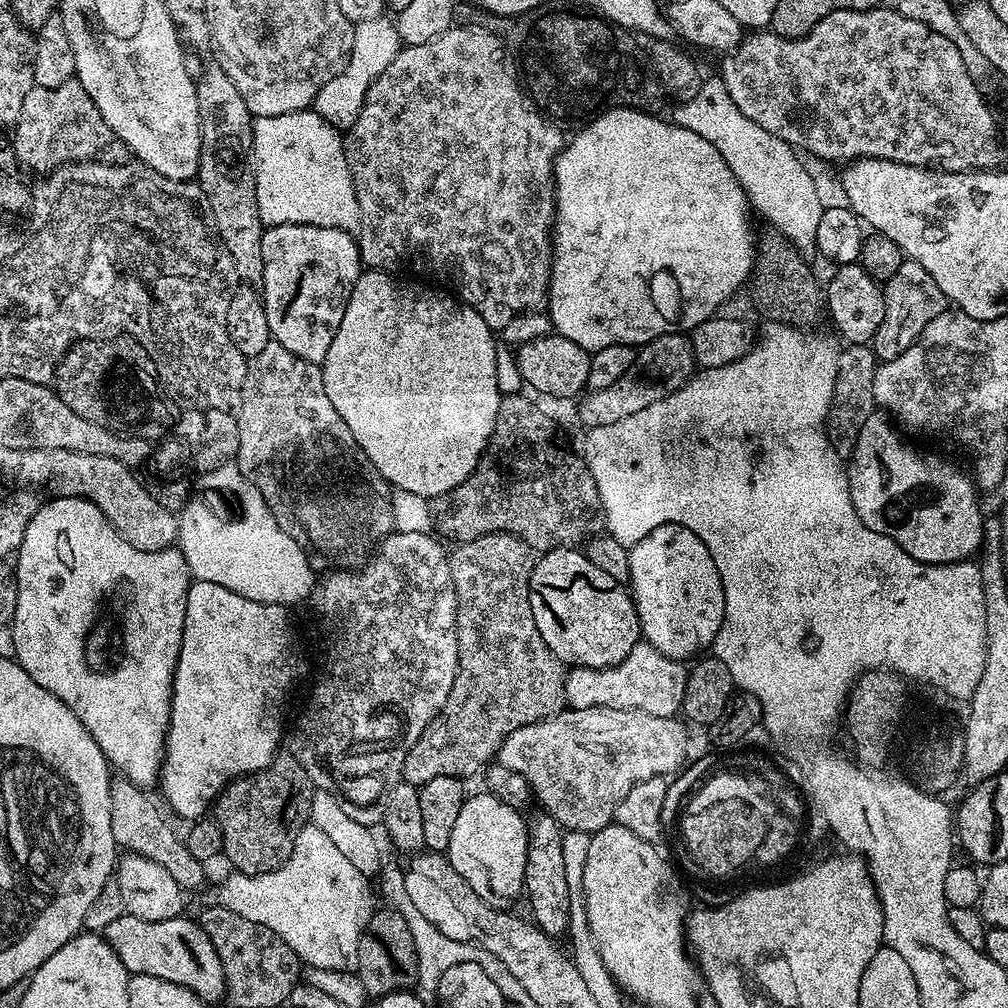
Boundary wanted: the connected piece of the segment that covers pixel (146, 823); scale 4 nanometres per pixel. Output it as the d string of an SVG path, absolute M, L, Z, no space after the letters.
M123 778L113 779L110 786L110 826L114 830L114 842L117 849L125 853L133 852L142 858L150 858L150 862L158 862L158 866L167 870L174 877L174 882L178 882L178 886L182 889L191 890L191 888L202 887L205 865L198 858L194 858L194 854L190 854L187 843L181 837L180 840L176 837L175 830L164 821L163 814L156 809L155 802L148 795L145 789L139 788L134 782Z

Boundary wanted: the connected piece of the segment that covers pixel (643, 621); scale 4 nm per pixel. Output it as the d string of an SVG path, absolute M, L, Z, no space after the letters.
M663 524L633 544L628 557L628 584L643 639L681 662L691 661L711 649L724 617L724 587L704 543L686 526Z

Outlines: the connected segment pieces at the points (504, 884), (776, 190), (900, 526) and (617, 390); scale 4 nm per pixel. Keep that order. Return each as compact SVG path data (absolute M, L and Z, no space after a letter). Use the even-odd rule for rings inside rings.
M487 794L469 795L454 831L450 834L448 860L462 874L462 878L482 898L497 910L509 907L511 900L521 899L524 890L524 867L528 861L528 824L517 809L506 806L498 798Z
M719 76L703 79L697 94L676 108L672 116L673 123L706 138L722 154L747 194L749 205L770 220L773 223L771 225L783 233L801 253L815 251L824 202L795 148L747 118L734 105L724 80Z
M873 411L866 418L846 464L858 518L870 530L894 538L910 558L923 564L972 560L981 551L985 513L980 512L978 489L971 475L932 452L911 448L903 438L883 411Z
M667 332L664 336L654 338L637 351L632 369L622 374L618 382L589 391L579 401L583 427L589 429L610 426L610 422L622 422L622 418L630 418L630 414L638 414L638 410L646 410L646 406L677 392L687 380L692 379L697 368L692 341L687 335Z

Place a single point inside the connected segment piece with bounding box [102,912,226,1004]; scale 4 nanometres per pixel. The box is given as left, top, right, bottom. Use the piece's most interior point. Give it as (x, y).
(177, 950)

